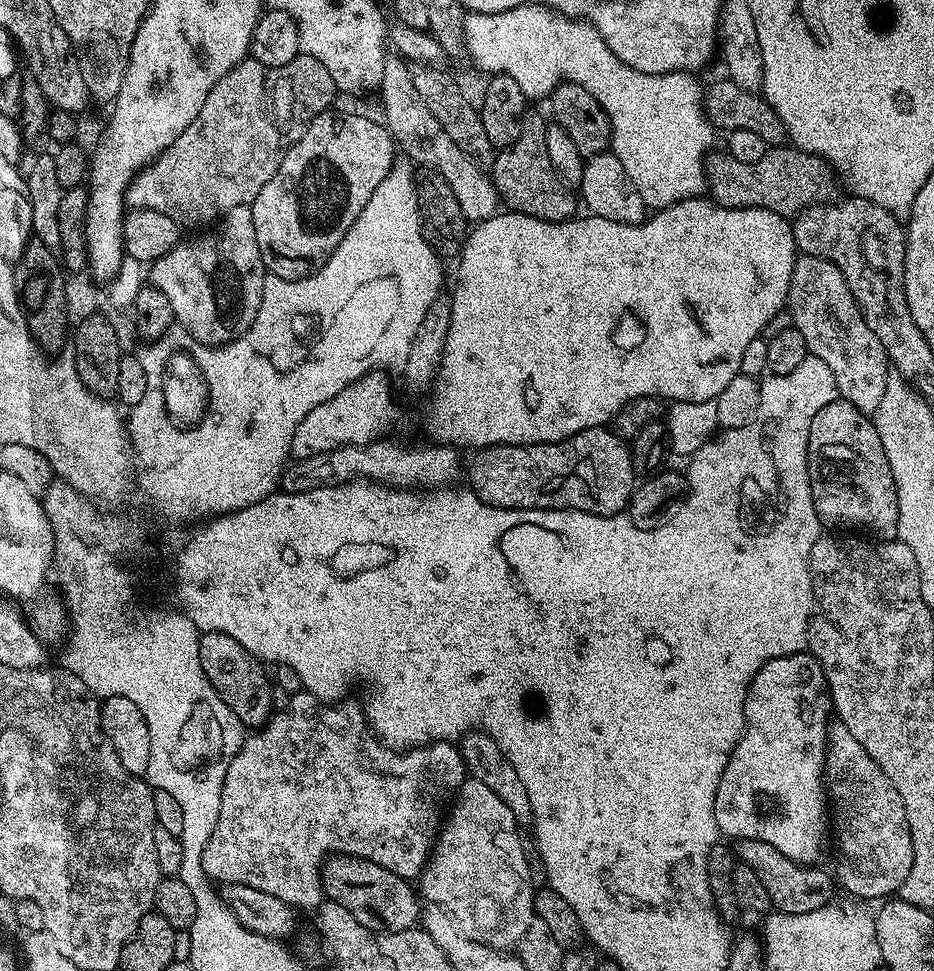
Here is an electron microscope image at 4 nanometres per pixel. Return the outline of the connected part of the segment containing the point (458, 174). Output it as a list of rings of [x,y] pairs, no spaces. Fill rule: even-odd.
[[[385,55],[378,95],[384,103],[383,123],[392,133],[399,151],[413,165],[437,172],[442,174],[442,178],[446,178],[446,186],[454,190],[454,198],[458,198],[458,206],[462,206],[462,214],[469,222],[479,222],[496,215],[501,199],[496,193],[491,175],[473,157],[458,150],[458,145],[450,139],[450,134],[442,130],[442,122],[438,122],[434,114],[430,114],[430,106],[426,106],[426,102],[422,102],[418,95],[412,68],[399,55]]]

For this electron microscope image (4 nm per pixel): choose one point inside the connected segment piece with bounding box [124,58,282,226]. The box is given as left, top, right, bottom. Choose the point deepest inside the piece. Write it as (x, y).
(222, 160)

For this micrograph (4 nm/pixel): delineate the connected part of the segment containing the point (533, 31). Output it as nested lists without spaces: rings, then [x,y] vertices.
[[[530,2],[526,6],[498,14],[468,12],[464,17],[464,47],[466,56],[482,71],[492,76],[514,78],[514,82],[522,86],[525,97],[551,97],[555,88],[565,82],[590,90],[590,94],[598,98],[612,127],[610,151],[618,158],[618,162],[622,162],[622,170],[626,170],[630,182],[634,182],[634,190],[642,194],[642,202],[649,209],[668,208],[671,204],[699,197],[705,191],[704,159],[713,147],[714,129],[702,107],[702,84],[700,88],[693,73],[664,72],[661,76],[651,76],[628,68],[612,53],[610,46],[606,46],[602,34],[598,34],[592,24],[566,17],[539,2]]]

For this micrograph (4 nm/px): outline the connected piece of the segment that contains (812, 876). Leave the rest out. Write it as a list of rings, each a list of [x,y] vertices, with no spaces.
[[[761,840],[735,841],[734,851],[739,863],[750,866],[750,870],[754,870],[754,874],[758,874],[758,878],[762,878],[762,886],[766,886],[766,890],[770,890],[772,907],[775,911],[786,914],[810,914],[810,910],[822,910],[835,901],[832,899],[835,898],[836,892],[838,893],[838,884],[831,871],[823,872],[820,866],[794,862],[790,858],[786,858],[786,854],[782,854],[782,850],[774,850],[774,846],[770,846],[770,842]]]

